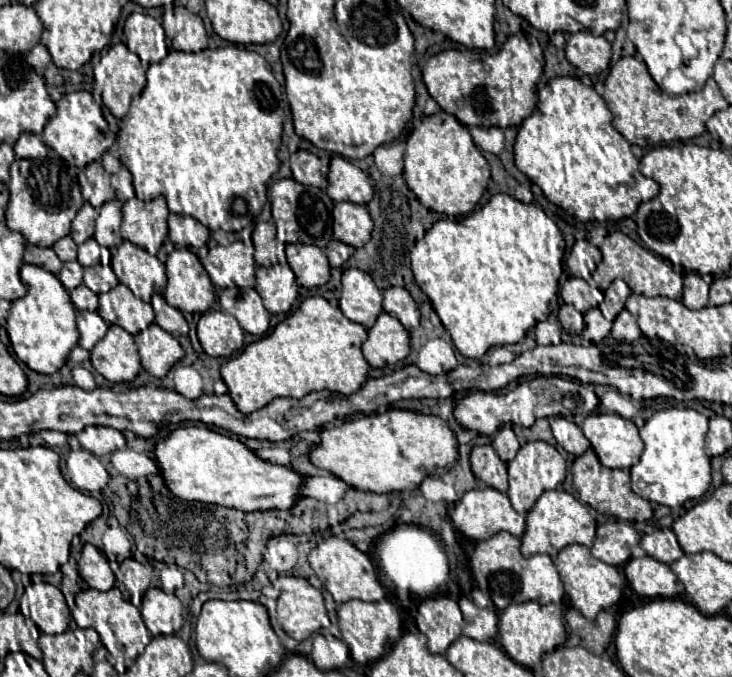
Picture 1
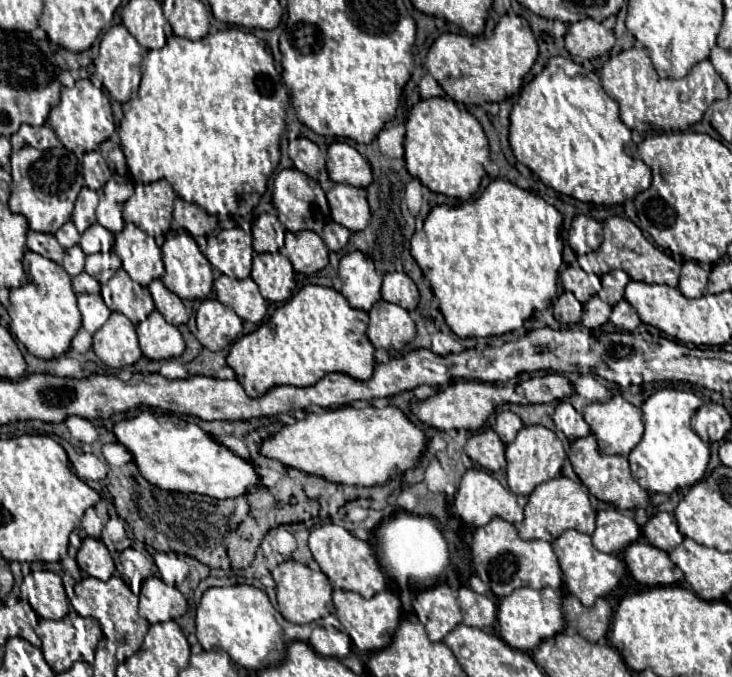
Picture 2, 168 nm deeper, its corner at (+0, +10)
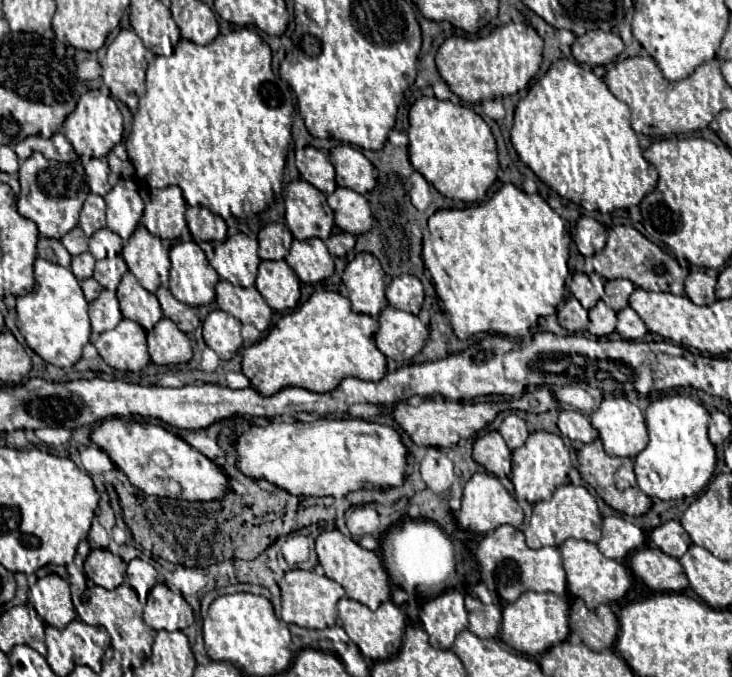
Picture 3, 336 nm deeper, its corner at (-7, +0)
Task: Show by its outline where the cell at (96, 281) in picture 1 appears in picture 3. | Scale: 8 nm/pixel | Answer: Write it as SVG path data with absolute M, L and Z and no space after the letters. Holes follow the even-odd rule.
M122 256L116 258L104 258L96 262L94 268L94 280L100 282L106 290L117 290L122 279L122 274L128 271L128 267Z

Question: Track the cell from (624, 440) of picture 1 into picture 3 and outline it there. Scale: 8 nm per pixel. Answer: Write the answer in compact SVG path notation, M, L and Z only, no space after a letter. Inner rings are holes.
M626 398L602 400L590 420L610 456L634 458L648 444L644 414Z

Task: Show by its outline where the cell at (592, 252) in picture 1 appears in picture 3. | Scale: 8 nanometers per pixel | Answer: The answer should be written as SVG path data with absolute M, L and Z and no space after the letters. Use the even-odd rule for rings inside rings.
M586 216L578 218L574 243L578 246L580 254L592 256L592 254L600 252L604 248L604 244L606 244L607 236L607 229L600 222L596 222L594 218L586 218Z

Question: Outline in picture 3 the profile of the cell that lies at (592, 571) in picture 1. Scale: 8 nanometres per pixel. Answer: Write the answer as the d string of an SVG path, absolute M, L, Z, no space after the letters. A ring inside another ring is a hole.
M568 538L562 546L560 546L560 554L564 560L564 570L566 570L566 578L568 578L568 592L572 596L578 596L586 602L588 610L594 610L598 604L604 602L614 602L620 600L628 588L630 588L630 572L628 568L612 558L606 558L596 544L586 542L586 540L576 540L576 538Z

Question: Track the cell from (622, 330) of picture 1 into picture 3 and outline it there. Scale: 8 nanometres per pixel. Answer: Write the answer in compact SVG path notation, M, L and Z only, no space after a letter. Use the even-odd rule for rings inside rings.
M626 306L624 310L618 312L616 332L620 332L626 340L640 340L648 330L646 330L646 324L642 322L642 318L630 306Z

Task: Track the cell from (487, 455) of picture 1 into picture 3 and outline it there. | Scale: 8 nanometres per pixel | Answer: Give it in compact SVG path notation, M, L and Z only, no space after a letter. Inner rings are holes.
M496 430L486 432L474 442L474 460L498 478L510 476L512 452Z

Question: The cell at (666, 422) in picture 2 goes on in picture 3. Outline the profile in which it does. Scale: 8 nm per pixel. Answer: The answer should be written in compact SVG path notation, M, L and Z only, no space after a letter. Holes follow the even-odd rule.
M670 396L648 406L646 426L650 442L634 460L636 480L646 496L658 500L690 498L710 482L716 466L716 450L708 440L708 424L708 410L688 396Z

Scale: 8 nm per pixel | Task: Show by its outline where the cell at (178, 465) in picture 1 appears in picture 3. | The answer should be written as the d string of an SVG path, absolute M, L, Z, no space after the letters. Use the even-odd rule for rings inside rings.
M110 418L90 432L90 440L110 456L114 466L128 476L132 486L146 494L206 502L218 500L228 492L226 474L210 458L158 424Z

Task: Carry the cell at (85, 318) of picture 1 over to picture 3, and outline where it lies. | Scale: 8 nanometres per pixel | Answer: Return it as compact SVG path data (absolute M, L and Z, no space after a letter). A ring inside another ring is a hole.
M104 290L96 300L90 302L90 322L92 332L100 334L112 330L122 320L122 312L118 308L118 298L114 292Z

